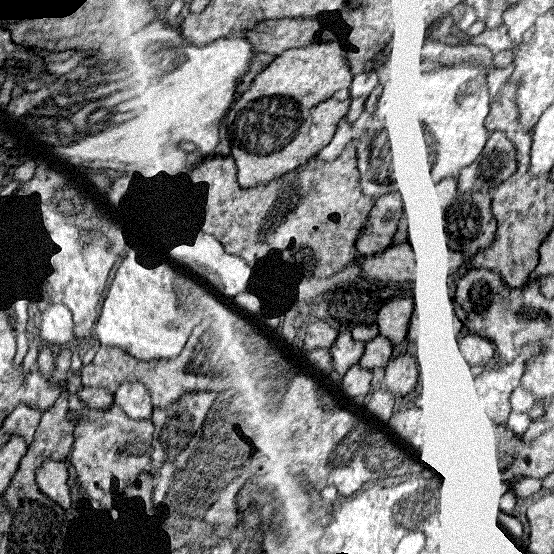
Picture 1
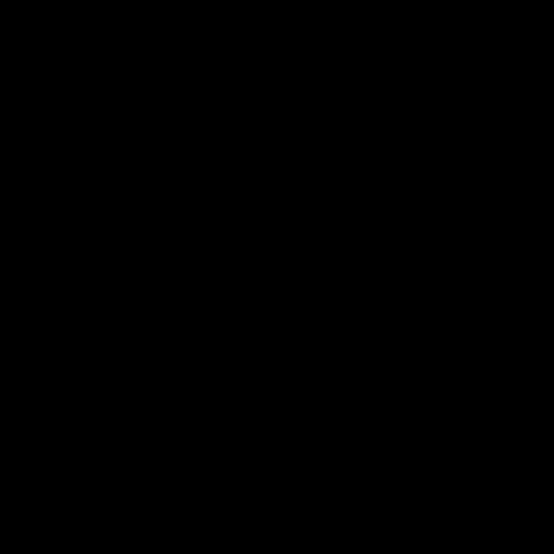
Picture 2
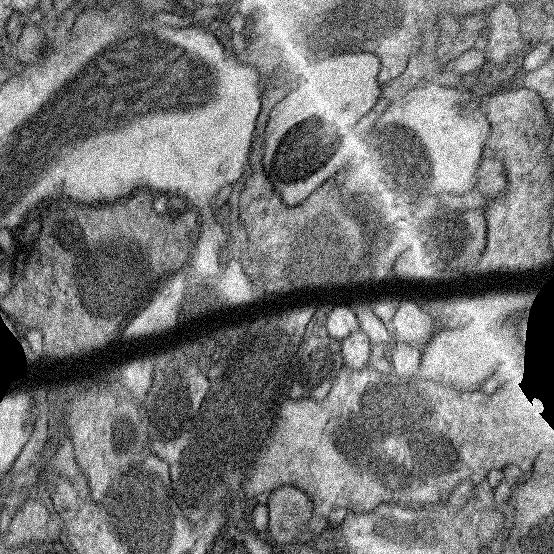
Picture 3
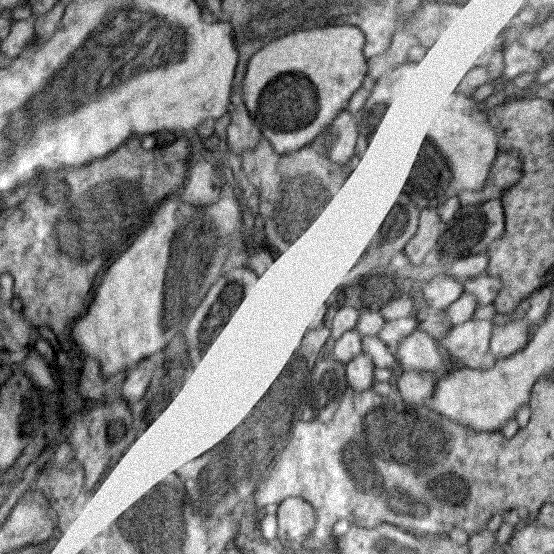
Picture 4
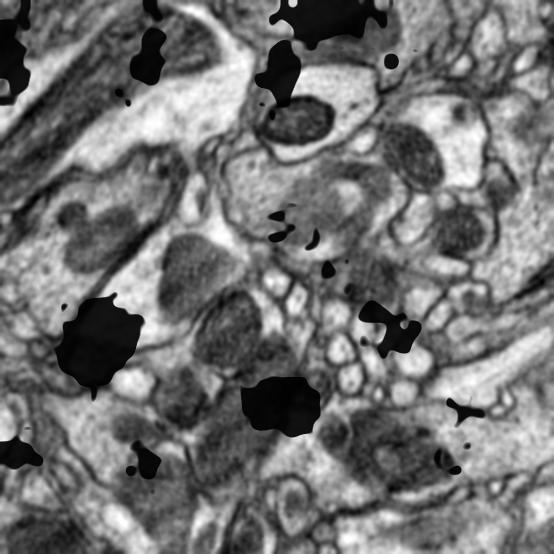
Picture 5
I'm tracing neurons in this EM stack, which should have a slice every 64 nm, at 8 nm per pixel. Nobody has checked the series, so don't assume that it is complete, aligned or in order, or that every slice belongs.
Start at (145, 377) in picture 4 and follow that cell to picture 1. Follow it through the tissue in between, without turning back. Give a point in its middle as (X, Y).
(137, 402)

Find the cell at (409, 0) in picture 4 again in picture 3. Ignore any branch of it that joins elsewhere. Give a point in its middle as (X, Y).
(430, 32)

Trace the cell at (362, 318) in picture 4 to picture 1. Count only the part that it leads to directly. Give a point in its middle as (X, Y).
(346, 353)

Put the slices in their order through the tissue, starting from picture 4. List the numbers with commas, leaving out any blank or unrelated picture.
4, 3, 5, 1

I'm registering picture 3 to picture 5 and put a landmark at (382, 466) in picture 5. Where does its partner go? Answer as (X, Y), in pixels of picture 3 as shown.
(393, 458)

